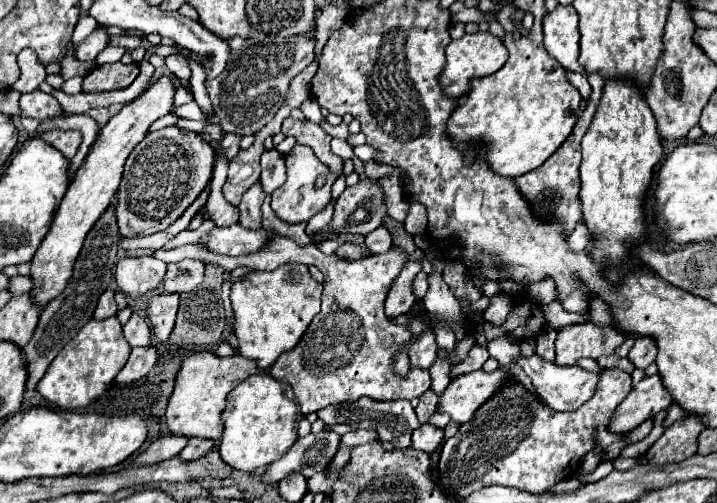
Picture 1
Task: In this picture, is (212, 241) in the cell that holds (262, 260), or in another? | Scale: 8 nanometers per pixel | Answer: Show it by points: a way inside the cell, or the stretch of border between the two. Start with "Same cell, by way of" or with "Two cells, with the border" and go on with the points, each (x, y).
Two cells, with the border (198, 244), (216, 254), (233, 257), (243, 256), (263, 248), (265, 241), (267, 241), (265, 229)

